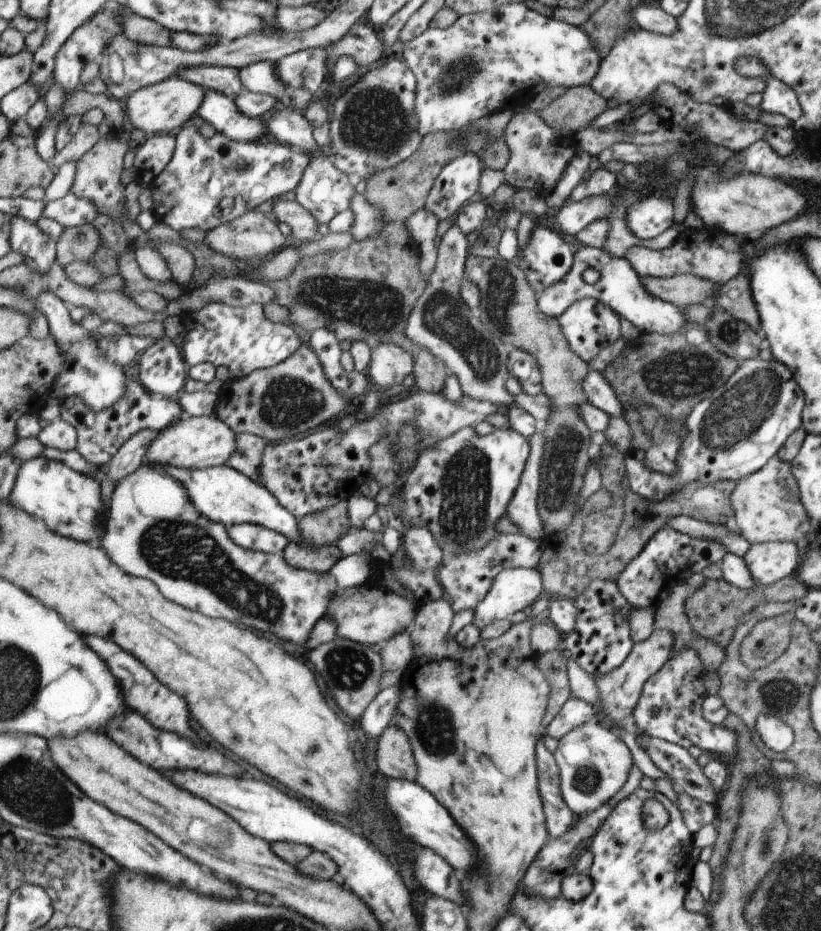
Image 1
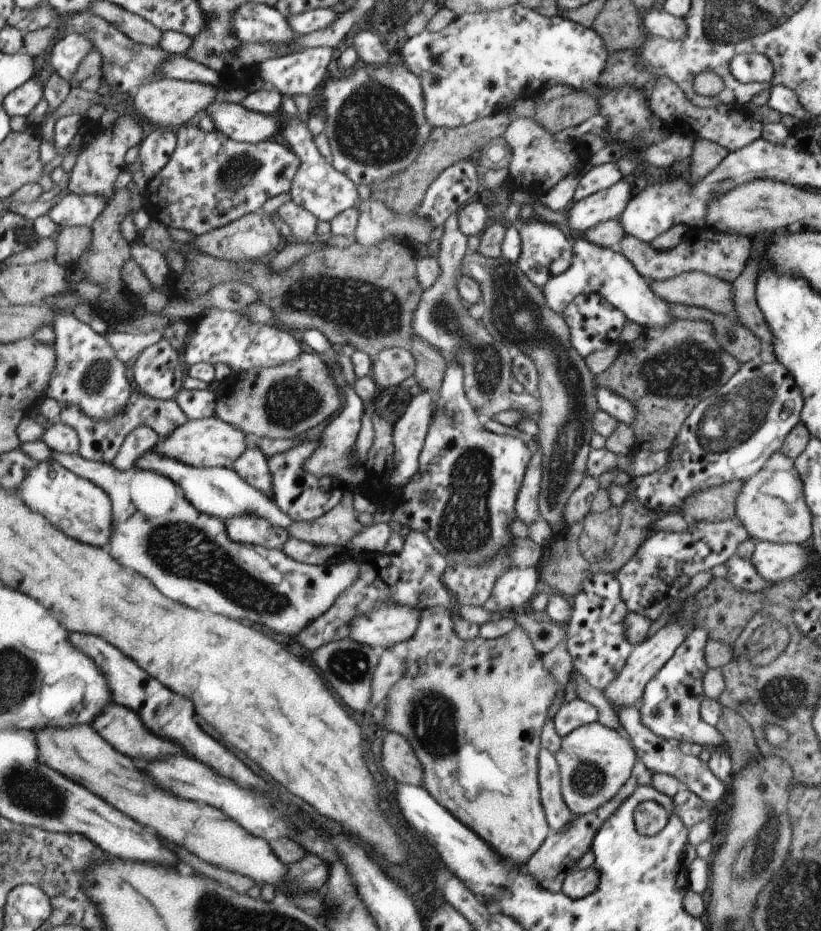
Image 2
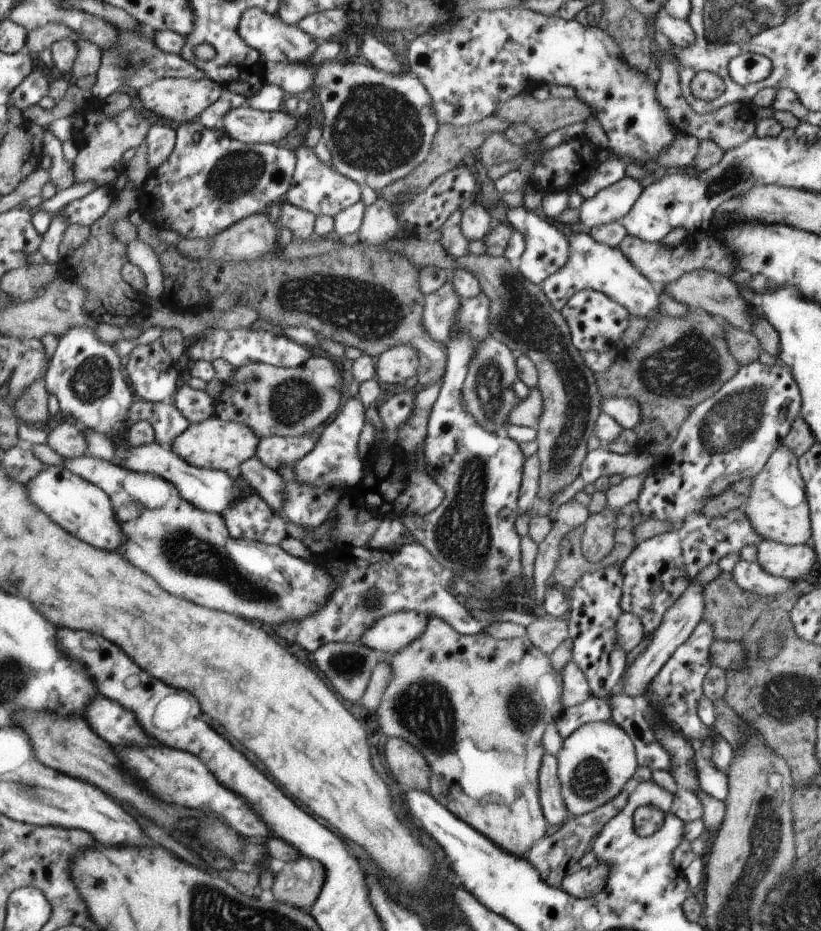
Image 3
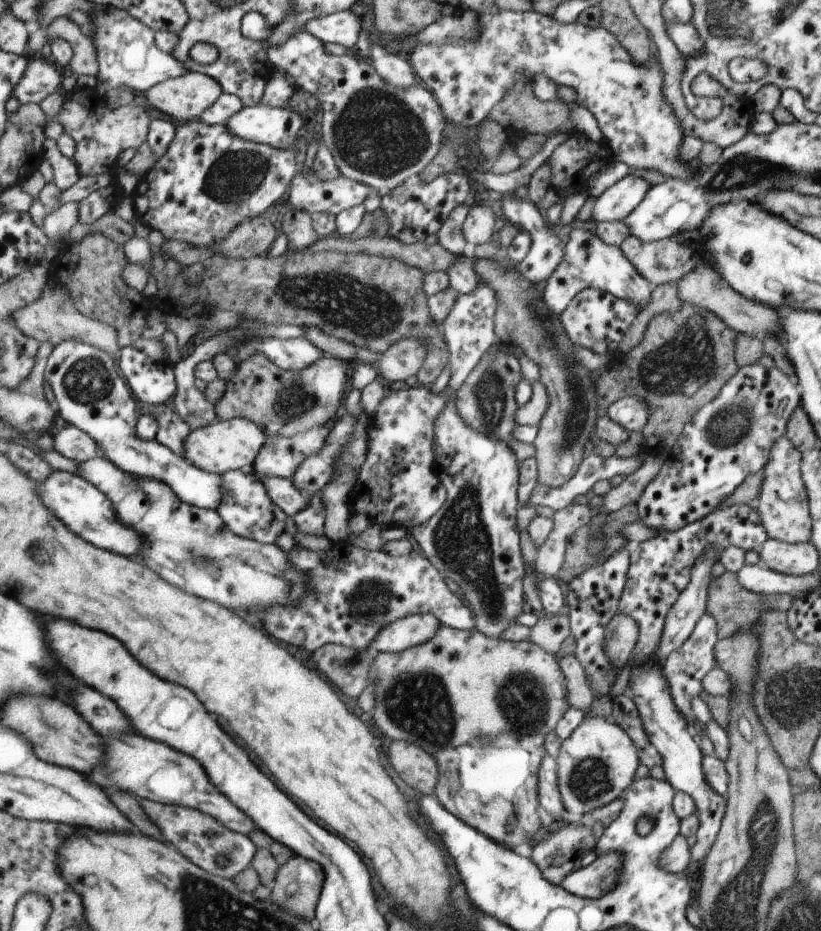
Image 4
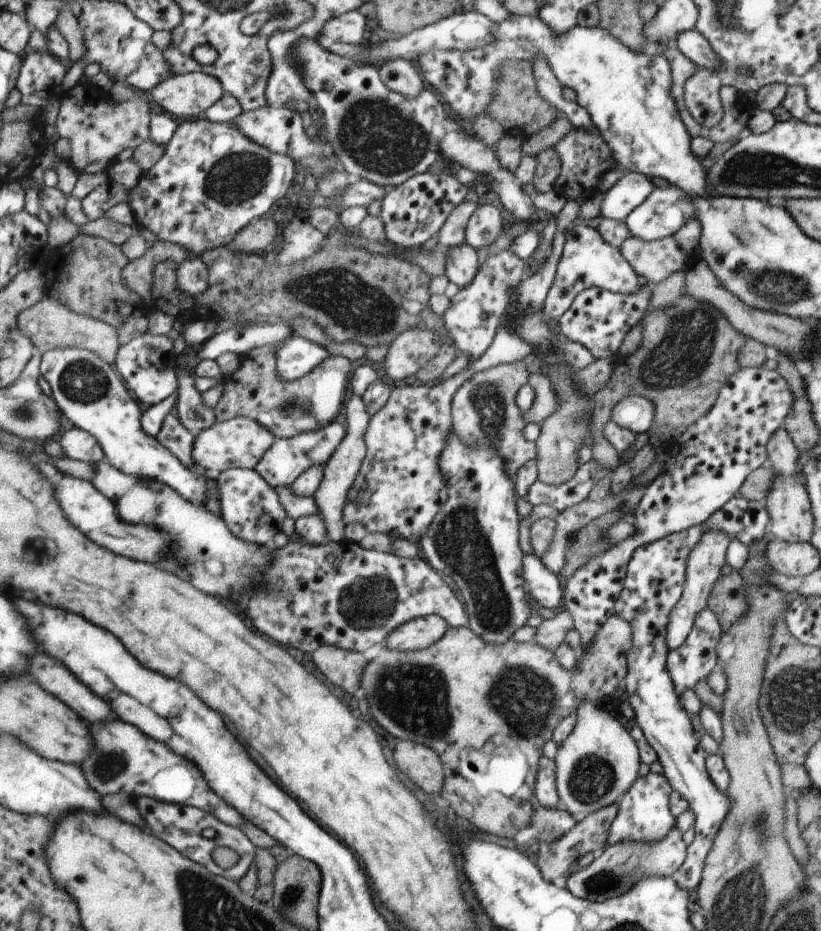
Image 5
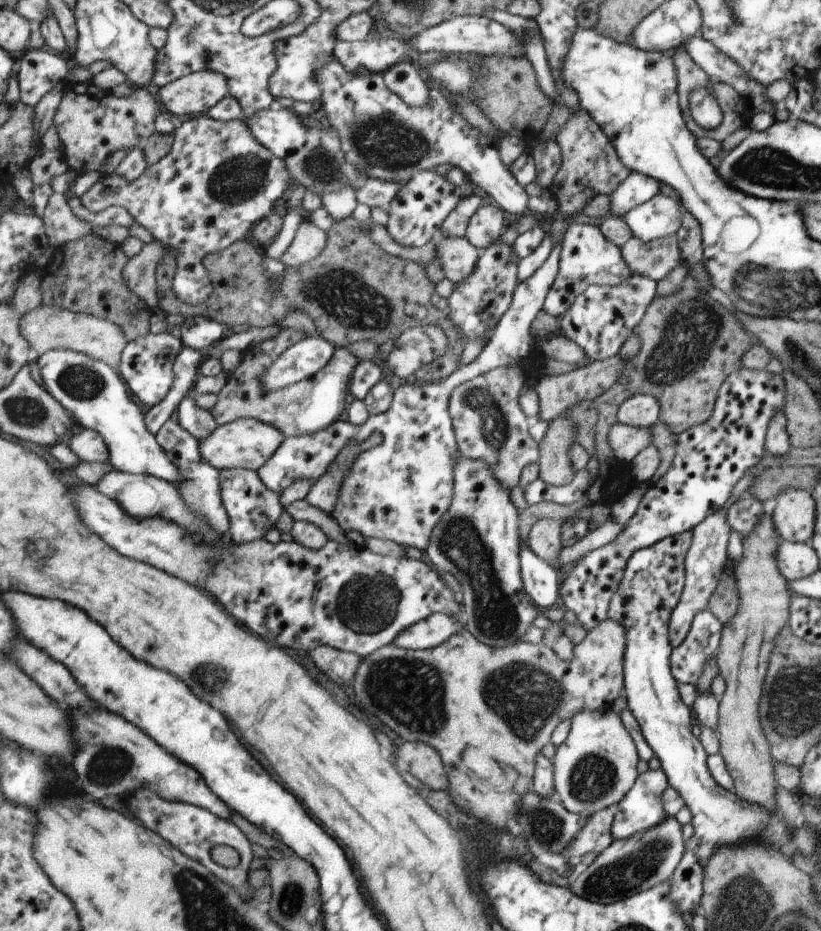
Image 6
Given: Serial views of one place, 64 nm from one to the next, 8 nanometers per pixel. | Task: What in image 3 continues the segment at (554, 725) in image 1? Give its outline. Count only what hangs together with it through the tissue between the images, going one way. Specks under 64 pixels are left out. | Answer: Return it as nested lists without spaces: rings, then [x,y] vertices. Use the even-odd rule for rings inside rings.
[[[589,697],[579,705],[567,707],[561,717],[555,720],[559,736],[567,738],[576,728],[594,721],[606,721],[611,718],[607,698]]]

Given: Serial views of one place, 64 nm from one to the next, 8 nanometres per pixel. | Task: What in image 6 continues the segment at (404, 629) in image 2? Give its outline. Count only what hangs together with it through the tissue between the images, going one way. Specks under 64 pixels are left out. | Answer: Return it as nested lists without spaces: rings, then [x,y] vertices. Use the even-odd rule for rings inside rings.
[[[443,612],[434,613],[399,632],[391,644],[405,650],[434,648],[437,644],[445,642],[451,634],[455,634],[460,627],[463,626],[453,616]]]

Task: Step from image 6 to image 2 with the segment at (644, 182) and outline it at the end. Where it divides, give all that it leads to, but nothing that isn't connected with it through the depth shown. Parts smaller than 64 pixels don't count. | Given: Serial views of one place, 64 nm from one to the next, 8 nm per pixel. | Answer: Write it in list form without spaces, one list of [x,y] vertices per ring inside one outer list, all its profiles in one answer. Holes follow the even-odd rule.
[[[618,181],[607,190],[595,192],[573,204],[566,212],[565,224],[575,232],[584,232],[599,222],[618,219],[634,192],[631,184]]]

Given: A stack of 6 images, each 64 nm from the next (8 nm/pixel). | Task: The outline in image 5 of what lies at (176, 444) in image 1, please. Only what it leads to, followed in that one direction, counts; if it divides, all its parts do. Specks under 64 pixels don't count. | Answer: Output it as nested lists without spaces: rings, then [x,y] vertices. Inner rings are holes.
[[[238,417],[234,420],[216,423],[212,428],[203,430],[201,435],[195,438],[193,448],[193,460],[205,468],[207,472],[219,476],[232,468],[256,469],[265,452],[275,444],[277,435],[257,420],[248,417]]]

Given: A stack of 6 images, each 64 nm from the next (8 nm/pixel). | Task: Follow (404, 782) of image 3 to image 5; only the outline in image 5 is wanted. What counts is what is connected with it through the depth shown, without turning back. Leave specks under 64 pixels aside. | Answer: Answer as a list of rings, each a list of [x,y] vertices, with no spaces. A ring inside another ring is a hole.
[[[409,740],[397,742],[393,750],[395,766],[409,776],[418,788],[431,794],[439,793],[443,787],[442,762],[431,748]]]

